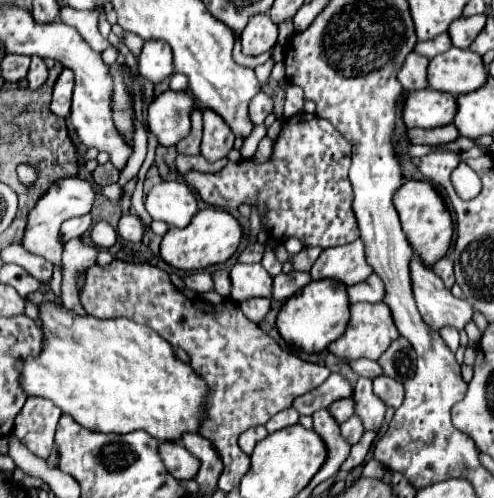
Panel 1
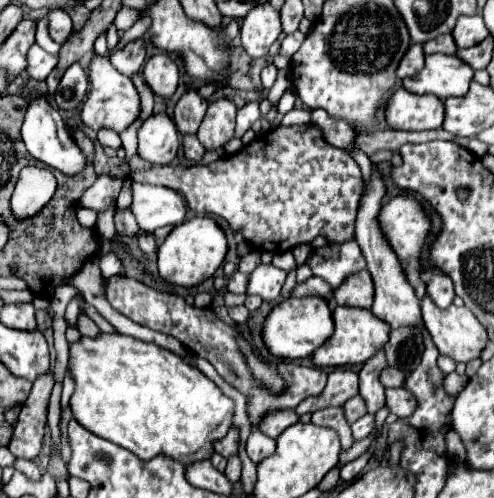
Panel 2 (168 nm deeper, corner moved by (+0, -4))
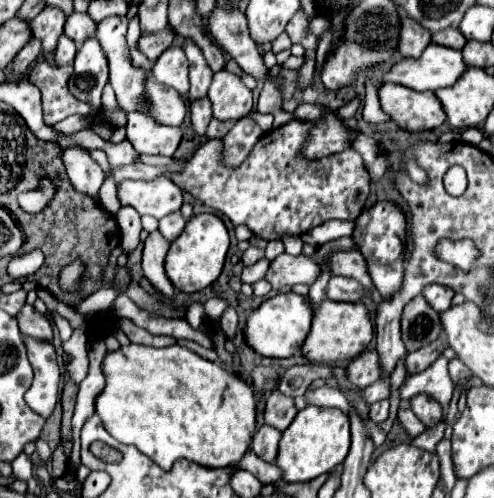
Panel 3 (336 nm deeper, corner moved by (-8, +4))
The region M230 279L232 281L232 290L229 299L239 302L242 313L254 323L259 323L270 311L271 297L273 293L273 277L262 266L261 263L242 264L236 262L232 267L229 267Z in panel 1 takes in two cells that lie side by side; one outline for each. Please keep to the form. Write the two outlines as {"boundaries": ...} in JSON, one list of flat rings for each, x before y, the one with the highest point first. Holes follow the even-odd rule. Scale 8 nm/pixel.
{"boundaries":[[[236,262,229,267,232,290,229,299,243,302,249,298,271,298,273,277,261,263,242,264]],[[264,297,249,298,239,302,239,306,247,318,252,319,254,323,259,323,270,311,271,301,271,298]]]}

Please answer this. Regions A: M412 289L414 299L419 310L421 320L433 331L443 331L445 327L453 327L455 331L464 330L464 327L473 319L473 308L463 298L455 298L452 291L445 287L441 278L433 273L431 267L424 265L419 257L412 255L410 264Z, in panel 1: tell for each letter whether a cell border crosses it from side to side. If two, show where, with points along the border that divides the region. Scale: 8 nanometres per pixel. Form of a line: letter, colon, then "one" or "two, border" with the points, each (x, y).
A: one

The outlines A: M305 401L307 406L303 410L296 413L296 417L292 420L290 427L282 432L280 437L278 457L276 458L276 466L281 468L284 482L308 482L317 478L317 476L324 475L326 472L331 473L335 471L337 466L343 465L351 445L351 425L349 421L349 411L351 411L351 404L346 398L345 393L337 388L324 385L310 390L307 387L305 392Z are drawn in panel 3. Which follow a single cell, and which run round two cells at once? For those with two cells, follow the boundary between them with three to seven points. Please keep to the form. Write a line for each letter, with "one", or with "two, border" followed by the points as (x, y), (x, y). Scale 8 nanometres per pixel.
A: two, border (307, 405), (335, 407), (348, 413)

